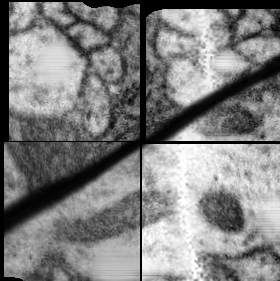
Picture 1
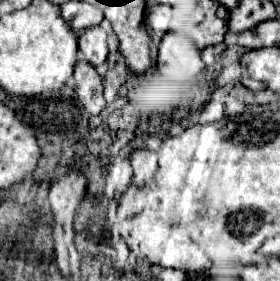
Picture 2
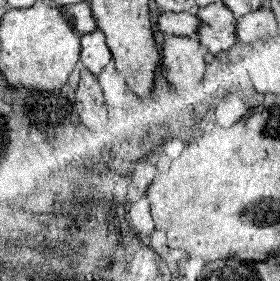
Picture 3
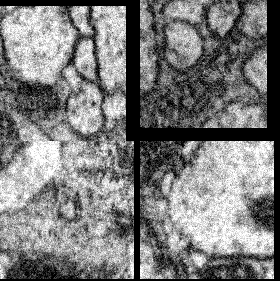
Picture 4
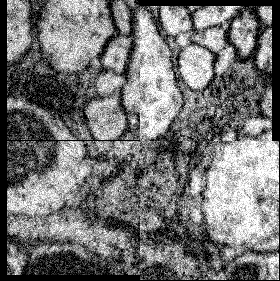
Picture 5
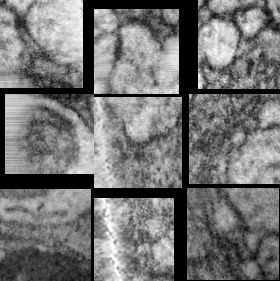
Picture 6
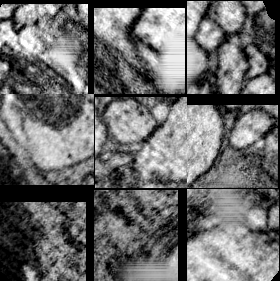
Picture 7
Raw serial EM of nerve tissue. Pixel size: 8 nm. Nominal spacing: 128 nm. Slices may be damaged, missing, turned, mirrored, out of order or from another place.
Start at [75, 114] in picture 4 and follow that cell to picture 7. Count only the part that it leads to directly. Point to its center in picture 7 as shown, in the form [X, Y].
[128, 123]

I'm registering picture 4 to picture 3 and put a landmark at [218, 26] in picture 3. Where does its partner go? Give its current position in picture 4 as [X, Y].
[211, 10]

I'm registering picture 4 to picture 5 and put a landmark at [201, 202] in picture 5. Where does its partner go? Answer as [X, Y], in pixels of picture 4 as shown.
[197, 198]

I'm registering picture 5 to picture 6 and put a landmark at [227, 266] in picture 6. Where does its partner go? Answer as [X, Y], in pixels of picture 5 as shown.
[227, 270]

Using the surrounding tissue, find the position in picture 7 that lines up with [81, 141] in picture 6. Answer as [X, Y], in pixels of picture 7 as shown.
[84, 108]

